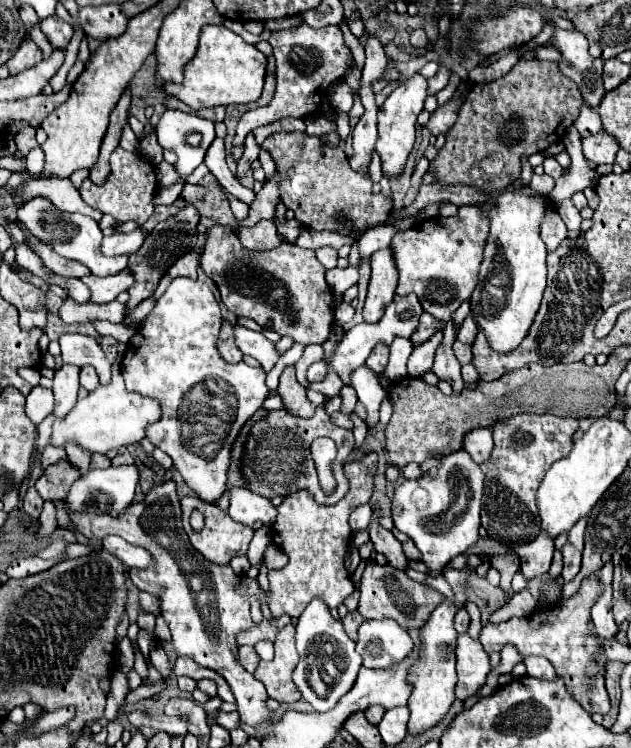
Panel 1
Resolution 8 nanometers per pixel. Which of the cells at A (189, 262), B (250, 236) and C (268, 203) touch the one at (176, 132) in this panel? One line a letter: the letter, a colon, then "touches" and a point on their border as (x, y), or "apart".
A: apart
B: apart
C: apart

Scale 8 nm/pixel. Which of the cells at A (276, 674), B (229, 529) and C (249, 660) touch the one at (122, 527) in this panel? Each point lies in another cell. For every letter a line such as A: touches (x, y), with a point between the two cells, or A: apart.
A: touches (261, 682)
B: touches (190, 541)
C: touches (240, 661)

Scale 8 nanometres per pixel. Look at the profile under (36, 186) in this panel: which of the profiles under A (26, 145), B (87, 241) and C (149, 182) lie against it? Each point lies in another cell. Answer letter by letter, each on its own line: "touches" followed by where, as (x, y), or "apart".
A: apart
B: touches (59, 207)
C: touches (88, 204)

